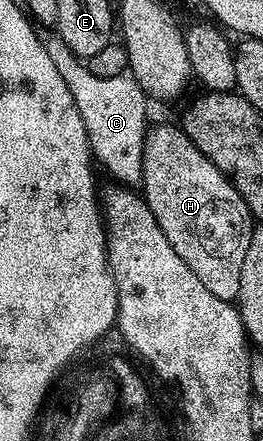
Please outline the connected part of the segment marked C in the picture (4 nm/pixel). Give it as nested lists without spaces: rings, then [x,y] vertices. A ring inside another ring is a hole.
[[[58,33],[42,36],[42,45],[49,61],[61,73],[77,109],[83,114],[83,124],[87,126],[87,137],[94,148],[93,155],[116,175],[123,185],[139,185],[143,181],[143,137],[147,119],[148,96],[143,94],[135,76],[126,73],[102,80],[87,71],[86,66],[71,52],[69,45]],[[95,147],[99,147],[95,151]],[[99,158],[99,159],[98,159]]]

